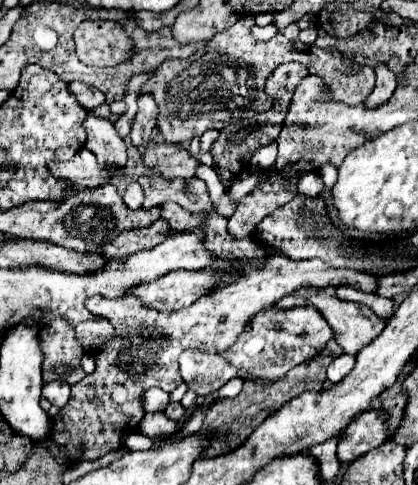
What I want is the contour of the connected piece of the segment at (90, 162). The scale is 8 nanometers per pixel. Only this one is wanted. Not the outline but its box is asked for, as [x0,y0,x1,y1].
[48,148,116,190]

